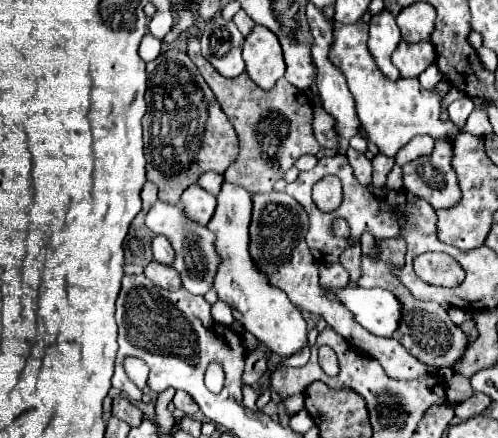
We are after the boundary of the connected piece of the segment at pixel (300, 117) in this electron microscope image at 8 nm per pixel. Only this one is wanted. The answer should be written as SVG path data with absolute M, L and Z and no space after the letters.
M189 37L187 39L187 55L201 71L205 83L215 93L221 109L229 117L231 125L237 131L239 137L239 155L235 163L223 173L223 177L229 183L237 183L245 187L249 193L269 193L273 191L273 185L277 179L283 177L287 169L293 167L293 163L301 155L317 155L319 143L313 135L313 105L305 91L295 89L287 79L279 79L277 85L271 91L263 91L257 87L247 73L243 77L227 79L219 75L209 61L199 53L199 39Z

